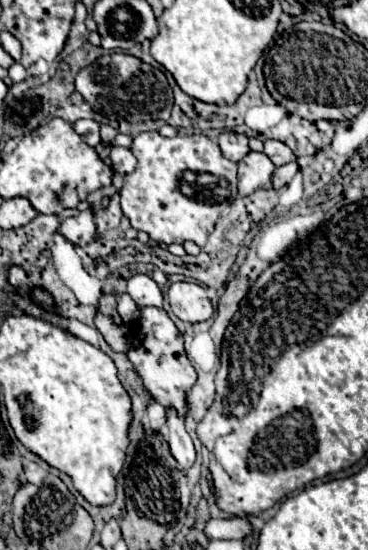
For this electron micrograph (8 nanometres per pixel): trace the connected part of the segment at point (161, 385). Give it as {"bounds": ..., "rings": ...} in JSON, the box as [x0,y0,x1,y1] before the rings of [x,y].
{"bounds":[127,307,197,419],"rings":[[[157,307],[141,309],[137,327],[131,331],[131,337],[129,337],[127,357],[137,367],[139,375],[143,377],[143,383],[149,395],[157,403],[161,403],[165,409],[175,409],[177,415],[185,419],[189,413],[187,397],[189,397],[191,387],[197,383],[197,373],[185,355],[181,331],[175,327],[175,323],[169,319],[169,315],[163,309],[157,309]]]}

